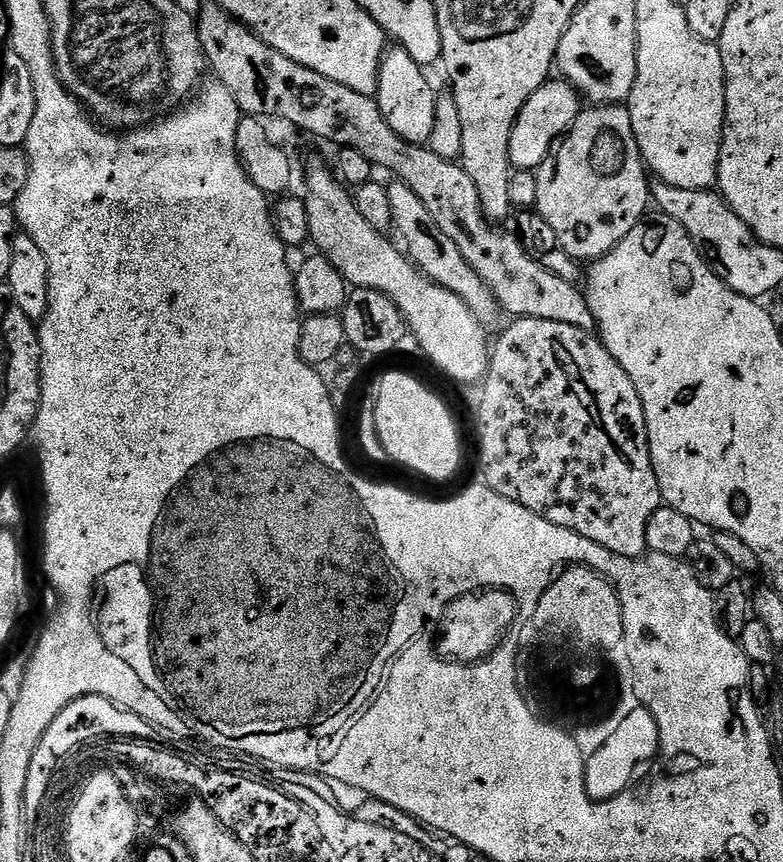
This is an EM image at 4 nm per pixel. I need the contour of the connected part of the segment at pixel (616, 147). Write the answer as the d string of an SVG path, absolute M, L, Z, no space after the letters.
M624 104L585 107L535 173L538 182L535 211L550 222L550 230L554 230L561 248L577 262L598 260L614 250L614 246L645 219L647 208L650 208L650 176Z

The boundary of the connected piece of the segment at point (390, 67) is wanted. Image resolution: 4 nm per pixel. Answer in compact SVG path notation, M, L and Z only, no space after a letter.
M392 46L385 51L384 59L380 62L380 86L374 97L376 105L382 110L382 118L402 138L411 144L427 145L431 138L435 122L435 104L437 90L432 89L425 69L406 50Z

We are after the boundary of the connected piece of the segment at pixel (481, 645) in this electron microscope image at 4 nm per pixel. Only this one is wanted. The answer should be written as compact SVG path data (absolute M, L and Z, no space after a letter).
M499 588L468 592L466 595L458 597L454 602L450 602L444 608L444 613L442 613L438 621L438 631L434 636L435 651L443 659L458 664L478 664L487 661L497 655L495 652L499 650L500 643L504 640L504 635L511 630L516 616L518 617L516 599L508 592Z

